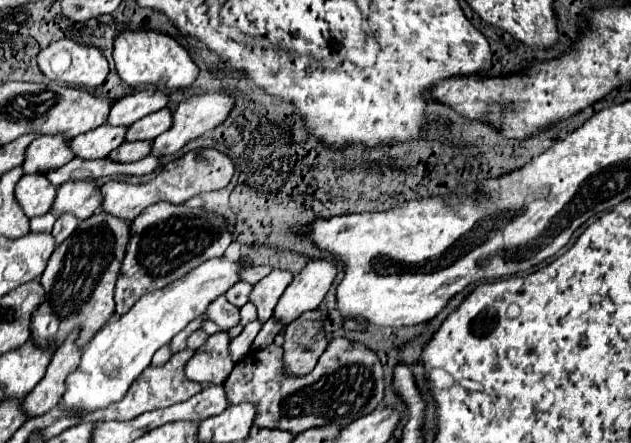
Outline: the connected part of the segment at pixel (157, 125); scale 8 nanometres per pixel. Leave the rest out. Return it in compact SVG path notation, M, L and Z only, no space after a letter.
M162 108L158 112L152 112L126 130L126 142L138 142L138 140L154 140L158 134L166 132L172 124L172 110Z

